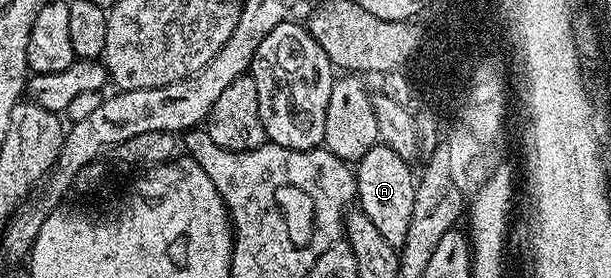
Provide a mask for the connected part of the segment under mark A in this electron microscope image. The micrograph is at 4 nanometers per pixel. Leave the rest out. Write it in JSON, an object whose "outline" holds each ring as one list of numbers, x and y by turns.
{"outline":[[377,144,355,163,356,193,358,206,370,224,382,232,386,244,399,248,406,240,406,232,410,229,410,215,414,213,414,192,417,179,413,167,398,152,394,152,391,144]]}

